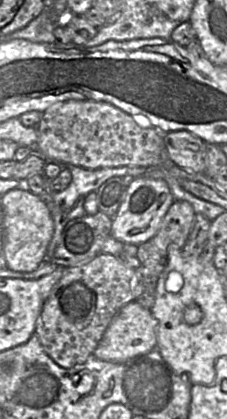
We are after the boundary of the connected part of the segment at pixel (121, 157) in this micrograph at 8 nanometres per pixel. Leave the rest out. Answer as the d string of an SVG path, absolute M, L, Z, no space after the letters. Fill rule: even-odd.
M69 100L52 105L37 125L37 152L46 162L86 169L108 167L155 167L167 159L163 133L142 128L132 116L106 103Z

